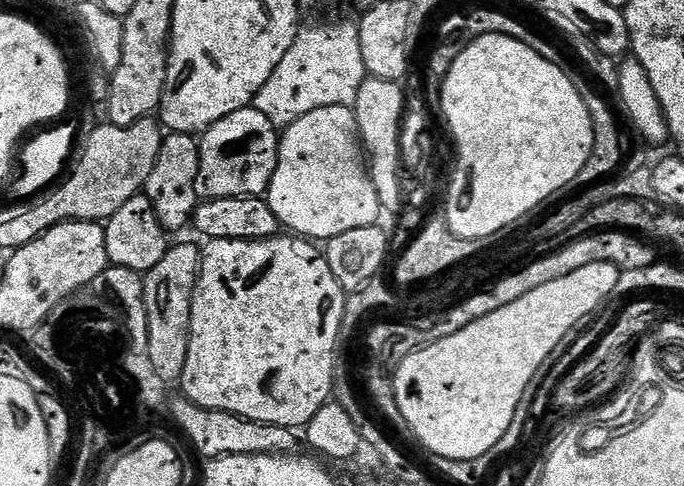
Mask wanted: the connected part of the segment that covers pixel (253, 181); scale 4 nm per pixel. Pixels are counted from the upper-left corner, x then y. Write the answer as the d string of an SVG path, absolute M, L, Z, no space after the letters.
M249 106L219 120L198 140L200 146L200 169L196 179L196 195L204 200L221 200L239 196L263 197L267 193L276 169L276 156L280 153L278 130L255 106Z

